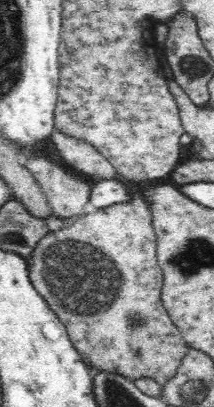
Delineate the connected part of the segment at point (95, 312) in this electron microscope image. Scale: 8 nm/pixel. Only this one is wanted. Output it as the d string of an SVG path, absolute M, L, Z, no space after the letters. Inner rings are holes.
M131 193L129 202L120 202L106 206L100 209L91 210L75 218L69 227L46 234L32 251L28 259L28 273L30 281L38 290L38 293L47 301L47 304L53 309L59 320L66 326L67 334L74 344L74 348L78 350L80 355L85 356L91 365L99 370L108 370L110 372L118 372L126 378L135 380L138 378L150 378L164 385L170 381L178 371L183 357L189 350L189 345L183 340L181 331L170 321L162 301L160 301L160 285L162 285L163 271L157 260L156 253L156 234L152 226L151 211L142 194Z

